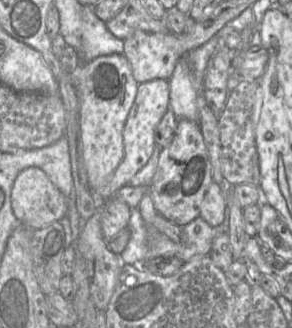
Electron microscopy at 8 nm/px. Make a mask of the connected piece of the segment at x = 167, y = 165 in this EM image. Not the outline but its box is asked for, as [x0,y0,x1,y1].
[149,119,213,226]

